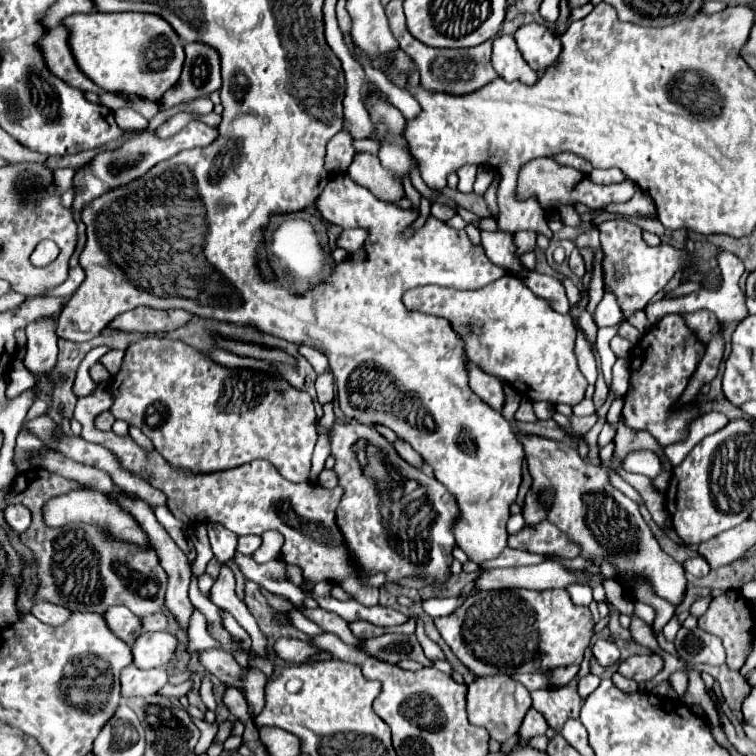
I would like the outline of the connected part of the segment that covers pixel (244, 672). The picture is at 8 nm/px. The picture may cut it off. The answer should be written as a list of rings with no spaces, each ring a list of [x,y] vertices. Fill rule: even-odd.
[[[219,649],[201,651],[201,663],[223,685],[237,687],[243,691],[247,705],[249,705],[249,713],[253,713],[253,717],[263,711],[263,707],[265,707],[265,685],[267,685],[267,675],[263,671],[253,669],[253,667],[241,667],[233,659],[233,655],[219,651]]]

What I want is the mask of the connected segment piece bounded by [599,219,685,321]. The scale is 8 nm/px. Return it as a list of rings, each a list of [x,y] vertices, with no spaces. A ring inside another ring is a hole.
[[[609,219],[599,225],[603,239],[603,287],[617,297],[617,303],[627,321],[635,311],[643,311],[645,305],[663,291],[675,271],[683,265],[685,251],[671,245],[649,247],[641,237],[641,227],[627,219]]]

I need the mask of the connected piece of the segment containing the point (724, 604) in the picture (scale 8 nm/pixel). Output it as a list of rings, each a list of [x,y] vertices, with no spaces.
[[[729,591],[723,597],[715,597],[705,615],[699,617],[699,627],[721,637],[727,649],[727,663],[731,669],[739,671],[749,655],[751,633],[747,625],[741,625],[741,615],[745,601],[739,591]]]

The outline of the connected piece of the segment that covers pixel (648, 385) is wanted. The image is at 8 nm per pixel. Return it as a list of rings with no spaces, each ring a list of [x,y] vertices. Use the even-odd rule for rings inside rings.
[[[673,313],[663,317],[655,329],[649,329],[637,343],[631,359],[629,359],[629,391],[623,397],[623,409],[621,409],[621,417],[625,421],[627,427],[631,427],[633,431],[649,431],[661,445],[671,445],[671,443],[679,443],[681,439],[685,439],[685,431],[689,429],[689,423],[699,417],[699,407],[697,403],[685,403],[679,409],[675,409],[675,405],[679,403],[679,397],[683,395],[691,375],[697,369],[697,363],[701,361],[705,353],[705,343],[701,343],[701,339],[689,329],[689,325],[685,323],[683,315]]]

